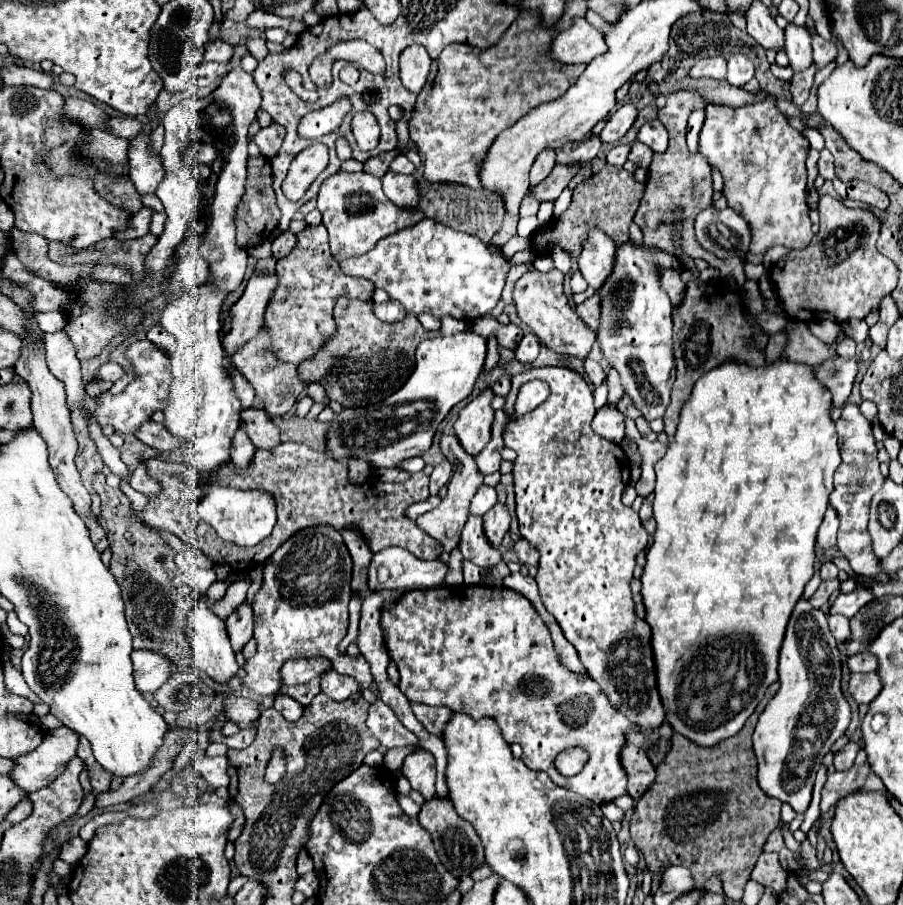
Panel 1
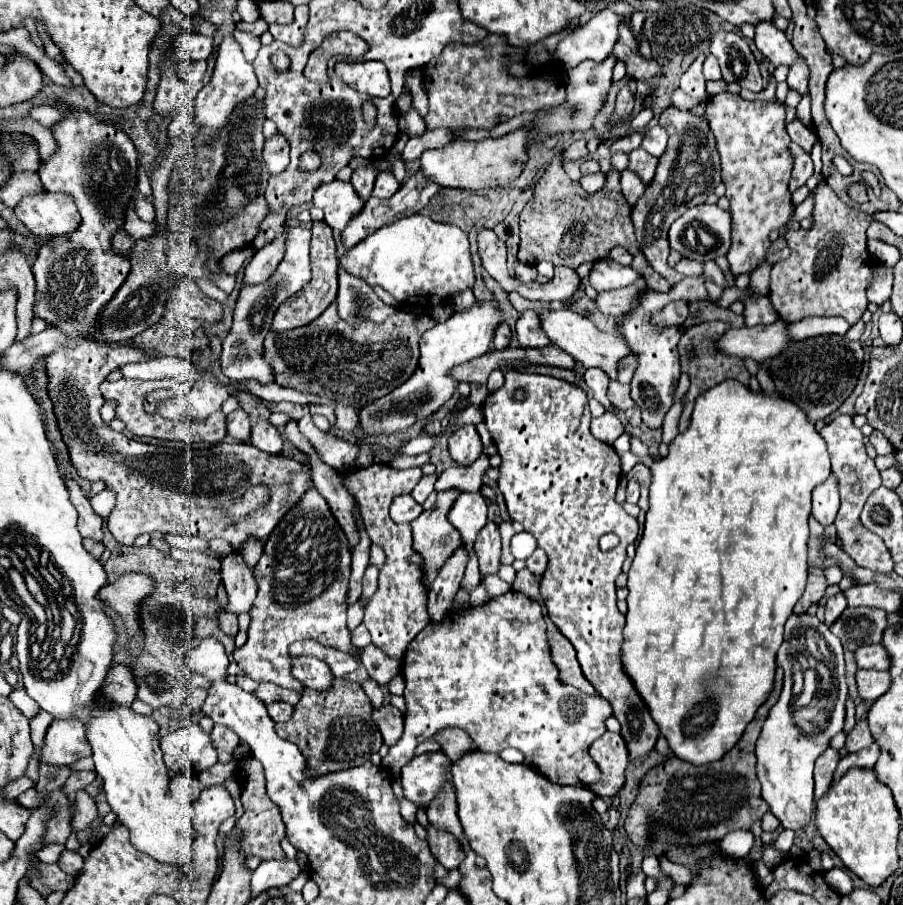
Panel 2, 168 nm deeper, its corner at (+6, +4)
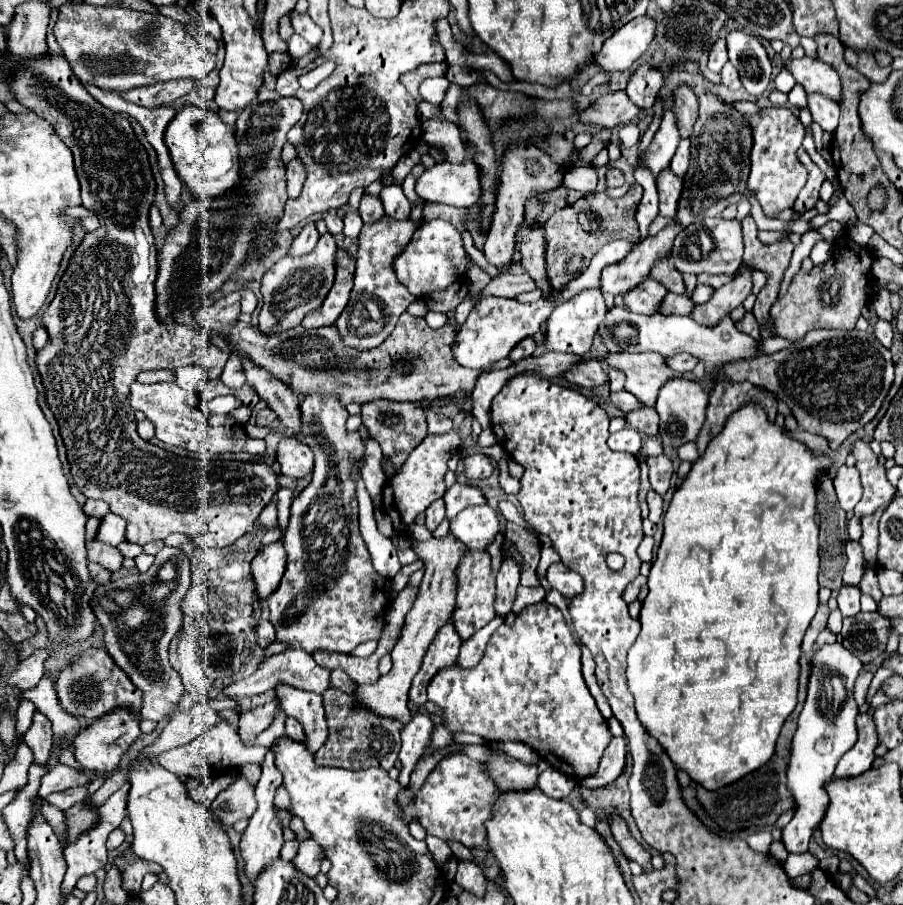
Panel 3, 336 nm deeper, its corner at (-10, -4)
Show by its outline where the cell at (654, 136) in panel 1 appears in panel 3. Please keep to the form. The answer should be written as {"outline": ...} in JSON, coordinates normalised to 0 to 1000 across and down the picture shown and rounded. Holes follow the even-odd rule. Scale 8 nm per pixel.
{"outline":[[[755,155],[746,175],[744,175],[744,181],[742,181],[742,188],[749,192],[749,194],[757,194],[762,190],[762,183],[764,183],[764,155]]]}

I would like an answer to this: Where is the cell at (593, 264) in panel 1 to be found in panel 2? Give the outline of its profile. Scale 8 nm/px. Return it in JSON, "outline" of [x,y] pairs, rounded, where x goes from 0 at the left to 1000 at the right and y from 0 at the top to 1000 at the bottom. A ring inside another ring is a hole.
{"outline":[[[662,285],[651,303],[651,312],[656,314],[656,318],[660,323],[691,318],[691,316],[702,314],[707,307],[709,307],[709,303],[704,298],[700,298],[698,294],[691,294],[682,287],[676,287],[676,285]]]}

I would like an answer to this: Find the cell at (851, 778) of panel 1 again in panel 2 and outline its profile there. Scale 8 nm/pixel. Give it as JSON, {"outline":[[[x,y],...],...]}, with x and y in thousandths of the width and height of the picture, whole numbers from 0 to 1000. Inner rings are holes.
{"outline":[[[966,822],[966,824],[961,824],[961,827],[952,829],[952,831],[946,831],[946,833],[935,835],[935,838],[928,842],[928,849],[926,849],[926,855],[924,855],[924,860],[921,860],[921,866],[924,866],[926,860],[932,857],[939,849],[948,849],[948,846],[952,846],[952,849],[966,849],[966,844],[968,844],[970,840],[972,840],[972,824],[970,824],[970,822]]]}

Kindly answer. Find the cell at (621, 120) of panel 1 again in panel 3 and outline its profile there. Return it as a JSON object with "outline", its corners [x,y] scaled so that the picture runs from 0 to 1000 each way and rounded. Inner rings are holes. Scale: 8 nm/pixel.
{"outline":[[[711,71],[700,80],[693,102],[704,117],[722,117],[733,93],[735,93],[733,80],[720,71]]]}

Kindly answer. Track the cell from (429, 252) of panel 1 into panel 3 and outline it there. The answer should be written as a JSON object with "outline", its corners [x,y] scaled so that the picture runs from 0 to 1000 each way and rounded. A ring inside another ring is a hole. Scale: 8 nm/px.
{"outline":[[[476,243],[463,250],[454,270],[436,290],[436,301],[456,327],[472,329],[481,320],[494,318],[498,312],[503,312],[505,303],[516,301],[516,294],[518,294],[518,281],[512,272],[509,256],[494,243]]]}

